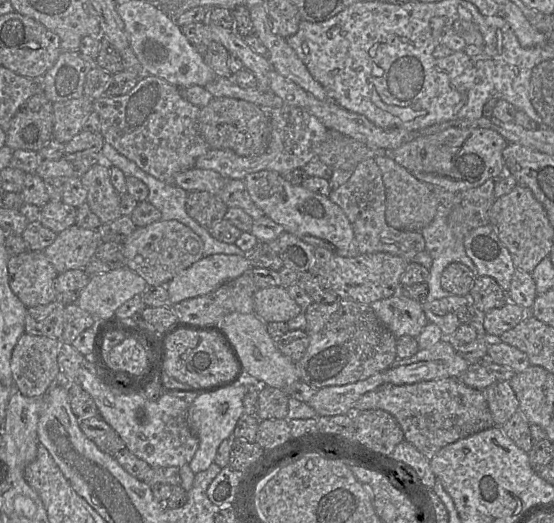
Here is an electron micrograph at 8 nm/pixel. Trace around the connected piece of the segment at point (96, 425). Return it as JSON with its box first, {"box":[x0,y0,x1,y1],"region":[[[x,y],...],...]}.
{"box":[79,413,126,457],"region":[[[99,413],[87,419],[79,419],[79,427],[101,451],[113,457],[126,448],[117,432],[104,421]]]}

